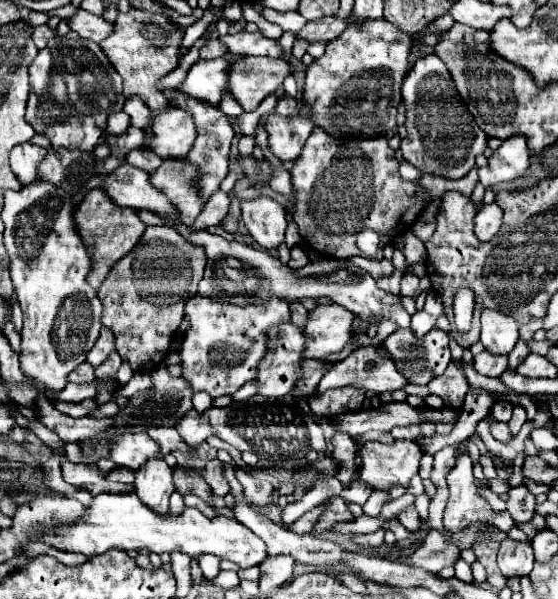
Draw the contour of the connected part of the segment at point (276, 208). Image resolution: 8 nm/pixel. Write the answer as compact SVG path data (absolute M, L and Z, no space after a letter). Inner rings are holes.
M267 196L241 202L241 216L249 234L263 248L277 248L285 238L285 208Z

